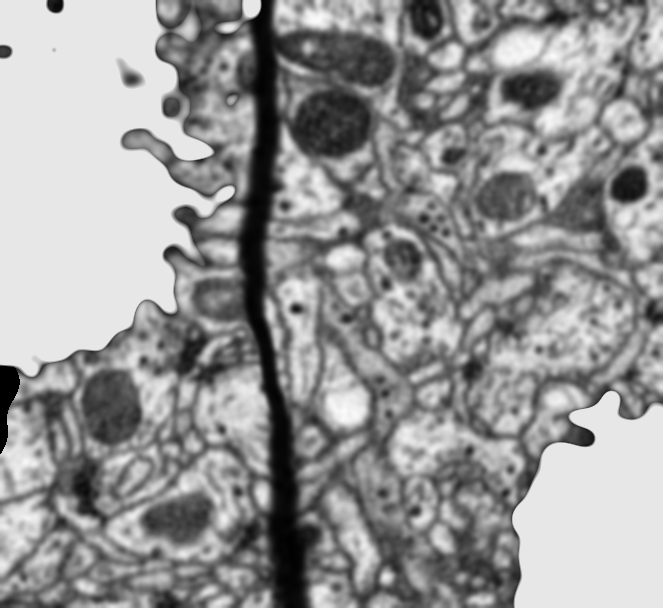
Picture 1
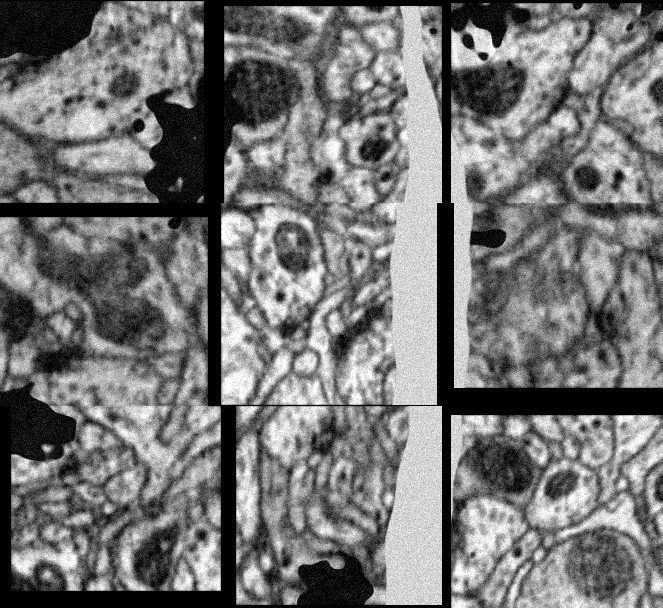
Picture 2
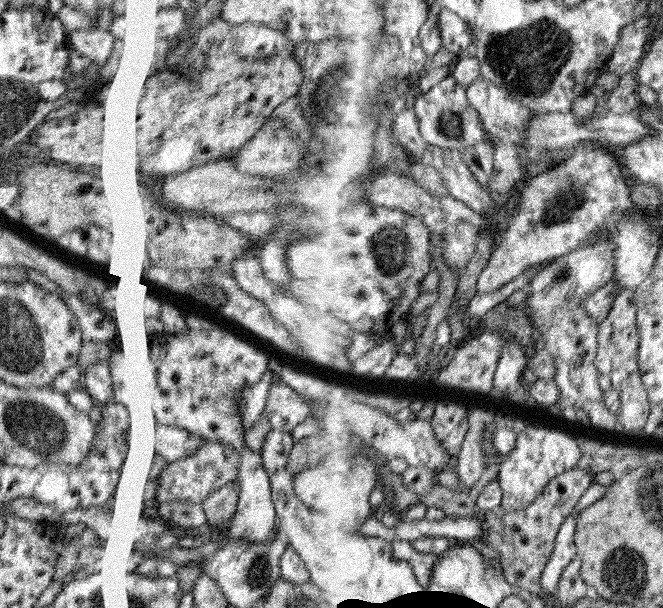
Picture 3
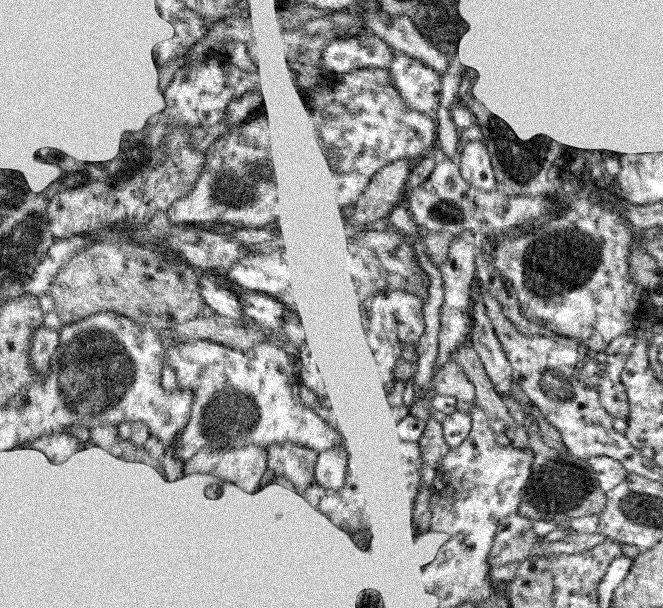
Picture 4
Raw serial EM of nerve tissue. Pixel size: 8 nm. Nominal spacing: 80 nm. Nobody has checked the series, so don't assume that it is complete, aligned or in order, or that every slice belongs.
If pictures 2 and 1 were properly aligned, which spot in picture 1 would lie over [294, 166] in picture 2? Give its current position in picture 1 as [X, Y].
[384, 185]

